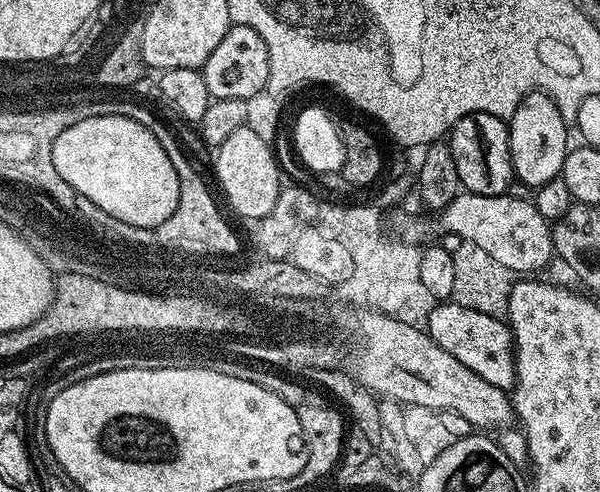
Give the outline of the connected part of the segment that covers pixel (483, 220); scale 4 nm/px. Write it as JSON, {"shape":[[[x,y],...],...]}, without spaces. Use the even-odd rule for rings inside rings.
{"shape":[[[461,192],[441,213],[445,215],[445,226],[449,226],[447,235],[479,242],[494,258],[522,275],[529,276],[532,270],[543,269],[554,253],[550,219],[541,215],[536,201],[516,198],[513,192],[495,196]]]}

